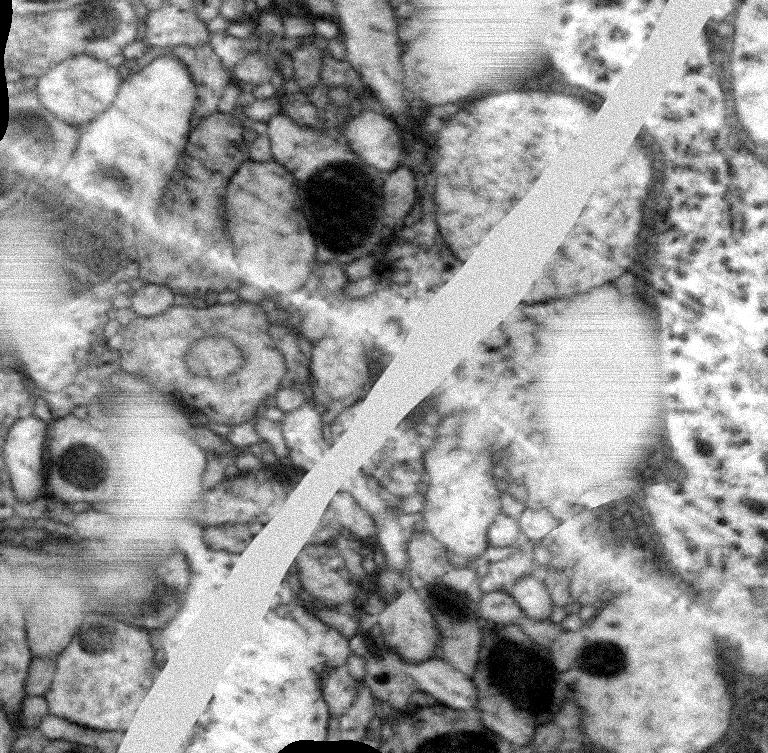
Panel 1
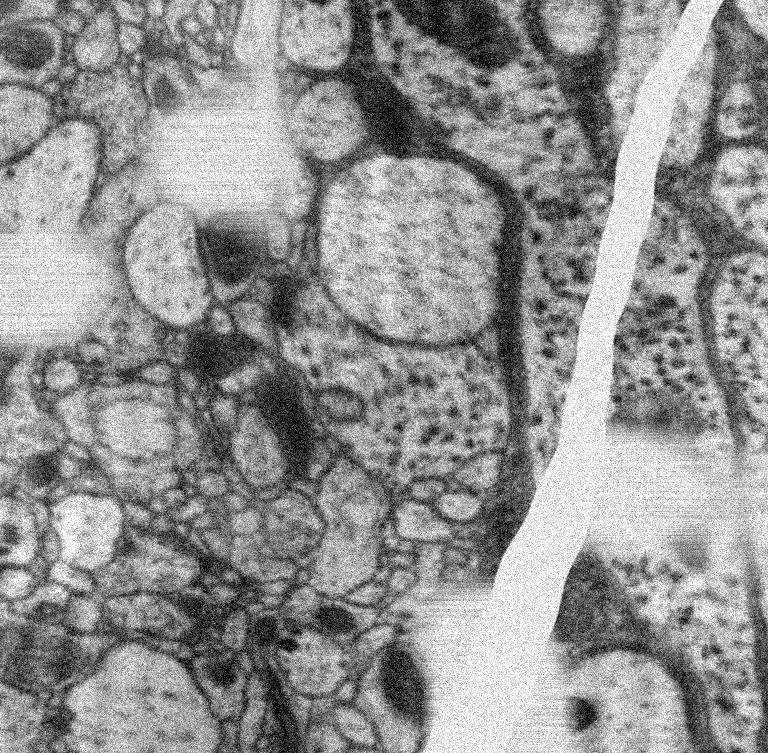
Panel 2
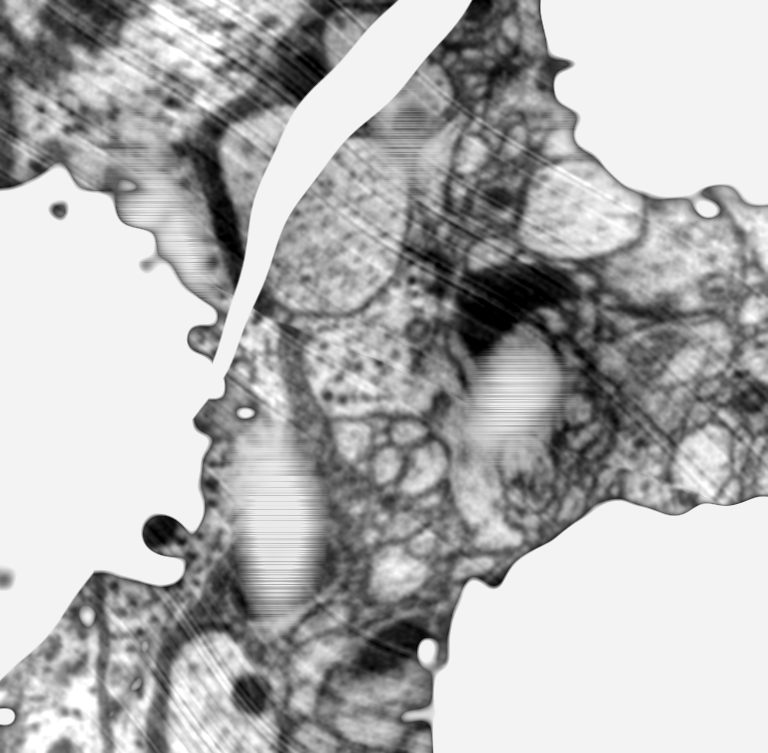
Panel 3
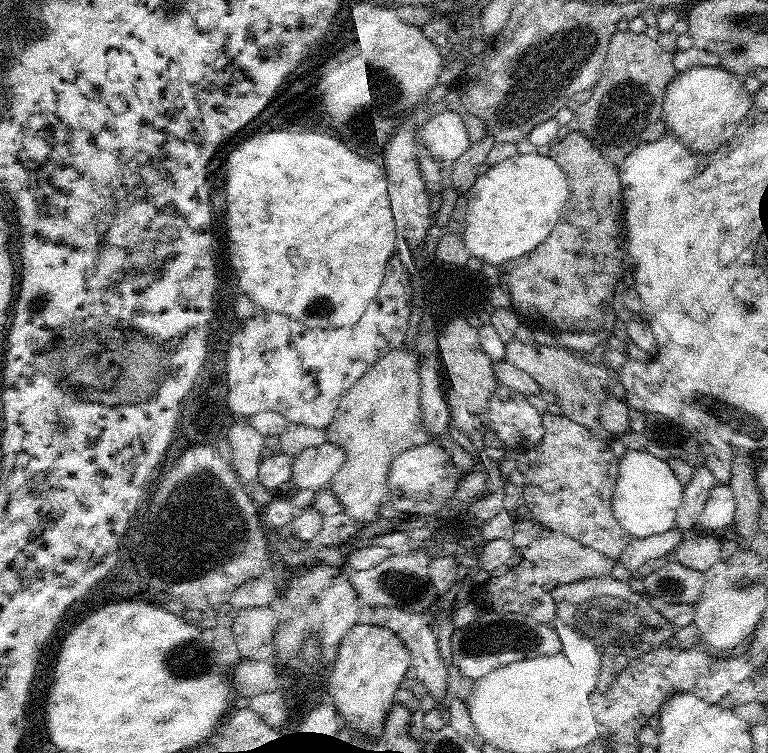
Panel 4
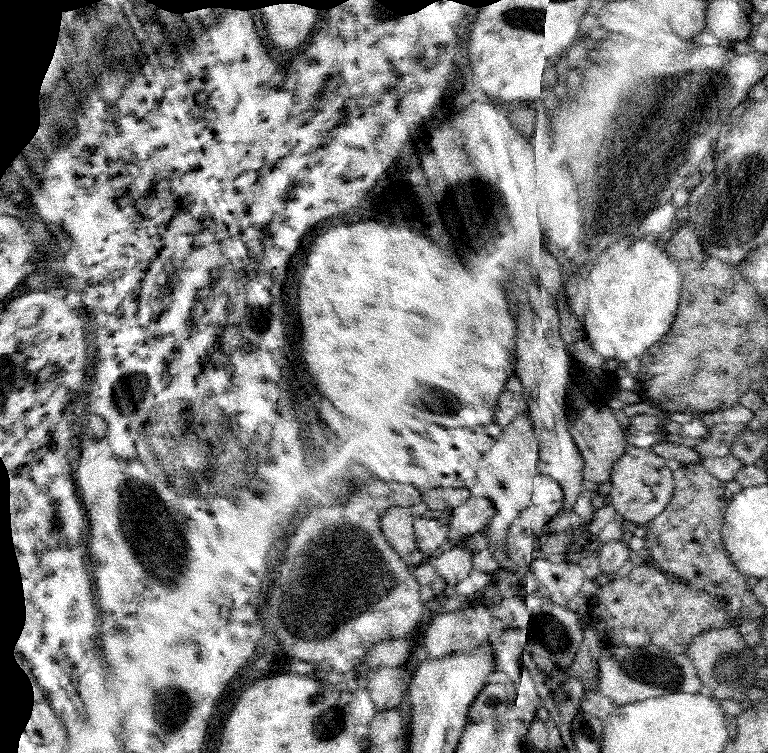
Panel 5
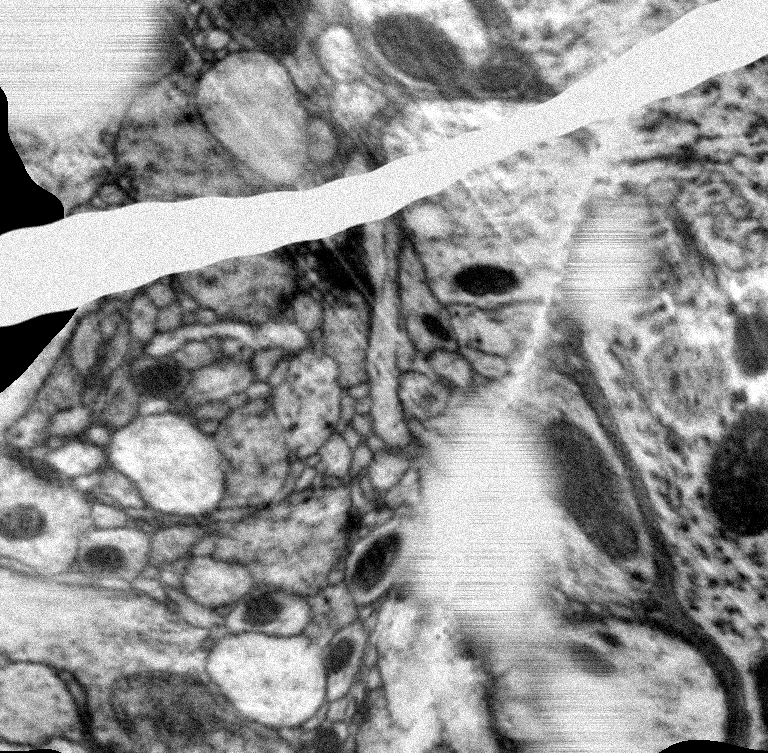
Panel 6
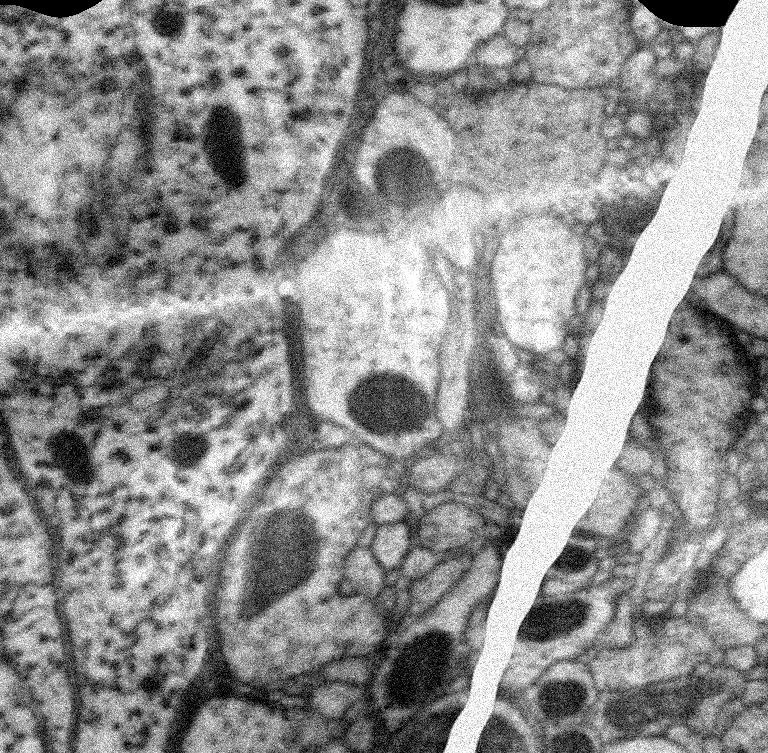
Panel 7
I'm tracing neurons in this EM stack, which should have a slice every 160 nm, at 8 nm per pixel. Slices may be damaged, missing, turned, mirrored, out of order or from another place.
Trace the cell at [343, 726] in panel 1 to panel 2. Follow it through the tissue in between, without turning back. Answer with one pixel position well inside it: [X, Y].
[251, 723]

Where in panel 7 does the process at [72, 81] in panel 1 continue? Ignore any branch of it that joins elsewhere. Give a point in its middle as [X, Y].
[767, 253]

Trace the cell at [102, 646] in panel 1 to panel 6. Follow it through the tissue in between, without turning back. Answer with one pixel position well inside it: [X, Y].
[24, 702]

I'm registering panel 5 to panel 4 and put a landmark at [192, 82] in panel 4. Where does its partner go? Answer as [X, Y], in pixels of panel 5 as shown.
[278, 176]

